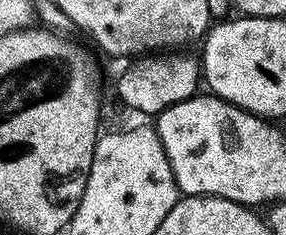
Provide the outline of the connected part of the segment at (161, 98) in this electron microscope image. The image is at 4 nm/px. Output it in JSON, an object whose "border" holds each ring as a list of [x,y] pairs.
{"border":[[[159,51],[153,55],[142,55],[127,65],[130,66],[118,77],[118,97],[138,113],[157,115],[176,103],[187,101],[199,92],[203,80],[199,58],[189,57],[186,51]]]}

